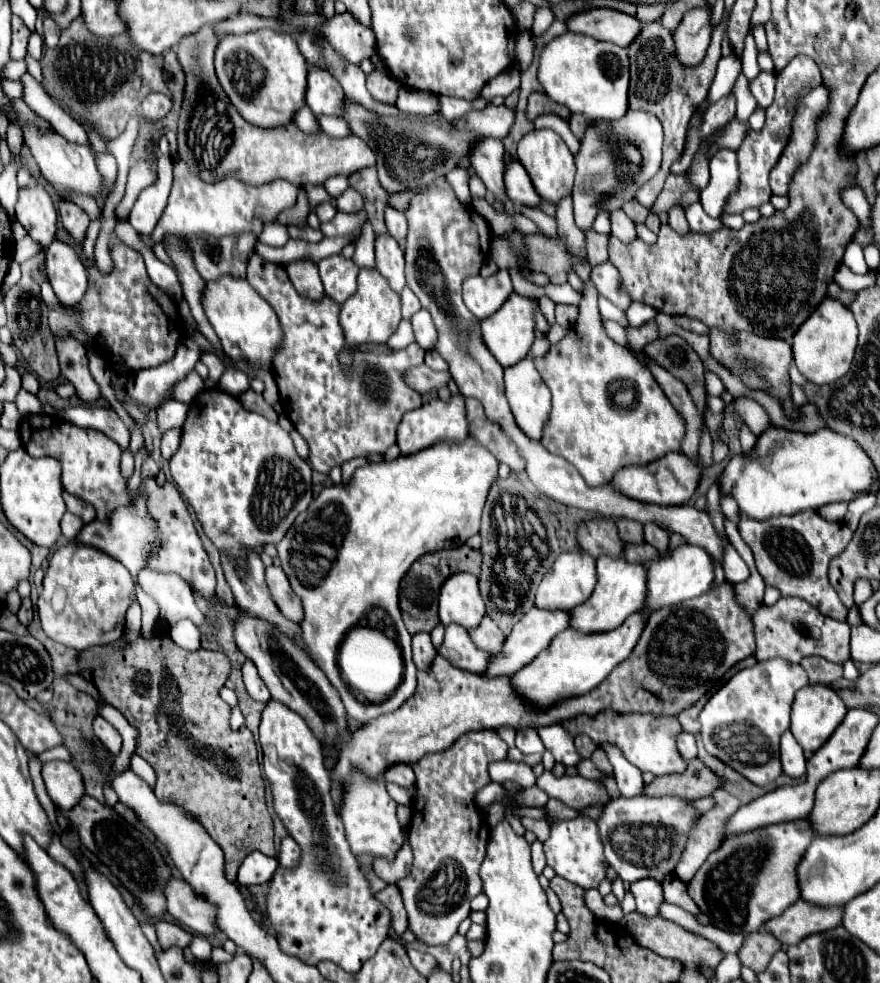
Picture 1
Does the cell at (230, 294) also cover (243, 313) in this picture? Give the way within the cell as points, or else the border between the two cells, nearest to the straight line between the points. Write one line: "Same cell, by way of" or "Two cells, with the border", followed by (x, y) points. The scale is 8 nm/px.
Same cell, by way of (246, 312)

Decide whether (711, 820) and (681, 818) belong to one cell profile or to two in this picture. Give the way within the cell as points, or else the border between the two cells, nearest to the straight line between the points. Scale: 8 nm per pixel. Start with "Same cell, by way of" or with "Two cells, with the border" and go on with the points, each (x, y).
Two cells, with the border (673, 874), (673, 868), (676, 867), (676, 863), (684, 852), (688, 833), (691, 831), (693, 824), (698, 820), (698, 817), (700, 817), (700, 814)

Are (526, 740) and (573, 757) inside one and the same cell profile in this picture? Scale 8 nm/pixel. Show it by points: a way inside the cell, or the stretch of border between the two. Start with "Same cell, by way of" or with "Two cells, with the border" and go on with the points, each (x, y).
Two cells, with the border (537, 730), (538, 735), (542, 740), (542, 743), (544, 743), (544, 747), (547, 749), (547, 752)

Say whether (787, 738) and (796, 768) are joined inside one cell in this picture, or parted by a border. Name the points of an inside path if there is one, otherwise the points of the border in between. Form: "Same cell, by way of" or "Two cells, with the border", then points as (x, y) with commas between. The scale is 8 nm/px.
Same cell, by way of (796, 767)

